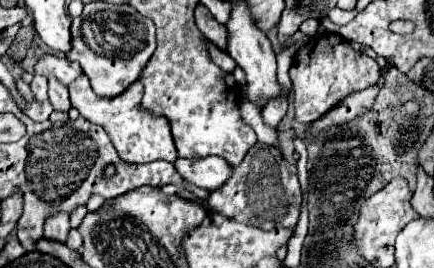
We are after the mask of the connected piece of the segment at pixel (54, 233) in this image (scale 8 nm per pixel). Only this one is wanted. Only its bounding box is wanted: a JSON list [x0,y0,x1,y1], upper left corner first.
[45,212,69,242]

